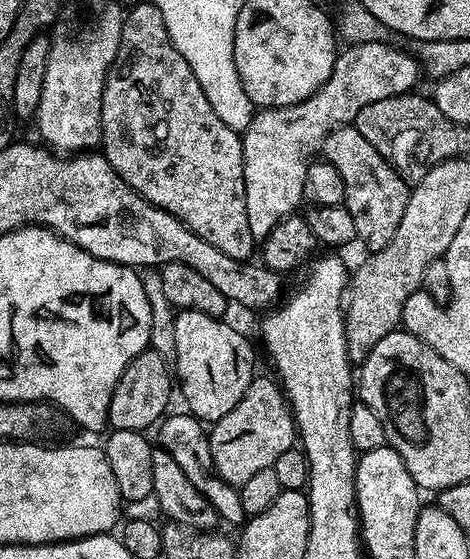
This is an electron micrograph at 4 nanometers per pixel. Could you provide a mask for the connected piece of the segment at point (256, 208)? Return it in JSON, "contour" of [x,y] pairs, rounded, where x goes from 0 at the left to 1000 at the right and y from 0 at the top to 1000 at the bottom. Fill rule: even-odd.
{"contour":[[[817,72],[802,73],[757,73],[740,79],[738,89],[723,93],[715,100],[709,113],[709,127],[700,134],[700,141],[691,147],[681,159],[666,170],[657,170],[657,177],[649,177],[630,188],[609,188],[606,191],[589,191],[587,195],[551,195],[545,200],[543,211],[530,220],[530,227],[517,233],[513,243],[517,249],[517,304],[521,306],[521,377],[530,385],[530,413],[543,422],[545,433],[557,435],[566,429],[568,422],[591,395],[602,394],[606,388],[617,388],[630,379],[628,374],[634,367],[647,365],[645,336],[649,335],[649,306],[653,304],[655,290],[672,279],[674,268],[685,261],[687,250],[700,243],[711,231],[723,227],[738,227],[753,218],[755,209],[768,199],[768,191],[785,191],[785,184],[802,184],[809,177],[836,177],[855,166],[877,165],[885,157],[883,152],[891,145],[891,116],[866,95],[855,95],[849,88],[838,88],[832,81],[819,81]]]}

